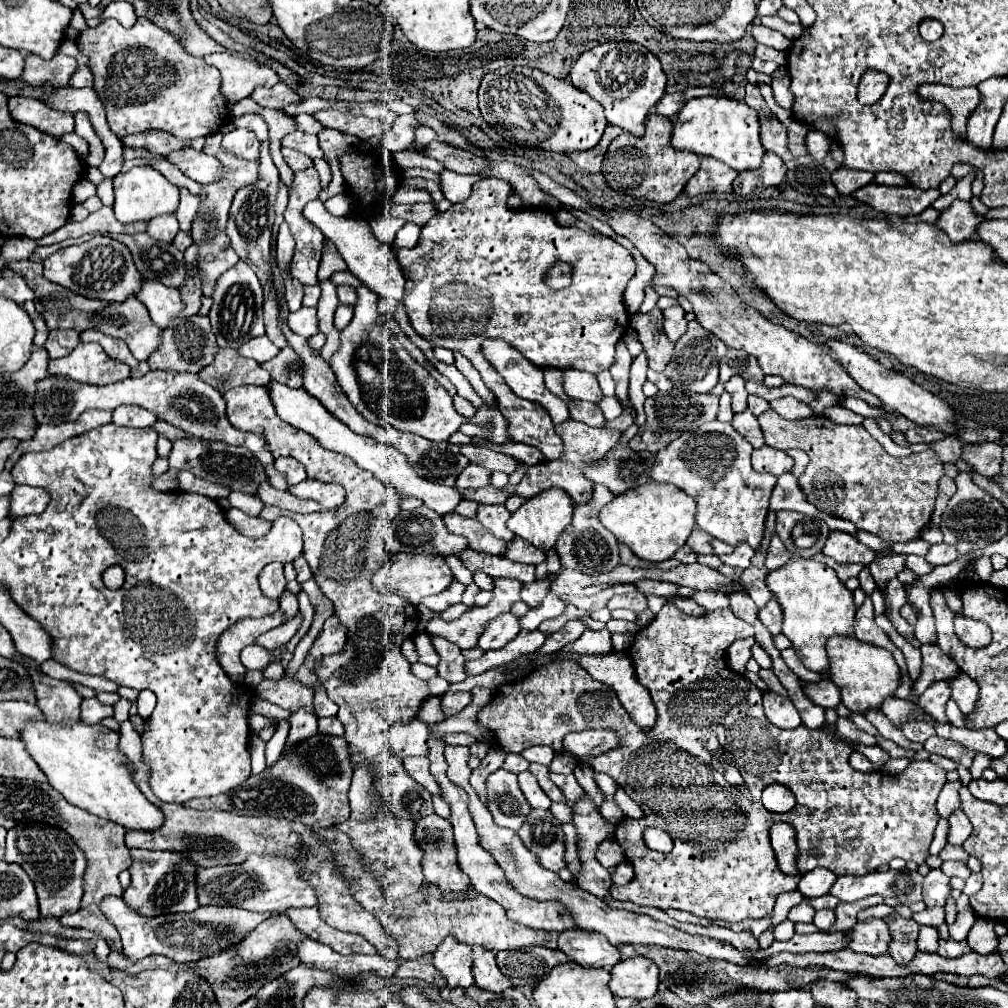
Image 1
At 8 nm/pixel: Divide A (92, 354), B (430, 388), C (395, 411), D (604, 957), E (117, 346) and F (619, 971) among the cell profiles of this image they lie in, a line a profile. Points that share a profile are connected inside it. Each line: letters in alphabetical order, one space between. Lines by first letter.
A
B C
D
E
F

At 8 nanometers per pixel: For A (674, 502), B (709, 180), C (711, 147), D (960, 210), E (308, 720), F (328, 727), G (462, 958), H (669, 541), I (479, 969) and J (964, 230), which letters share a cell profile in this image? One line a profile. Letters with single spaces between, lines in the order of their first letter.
A H
B
C
D J
E
F
G
I

